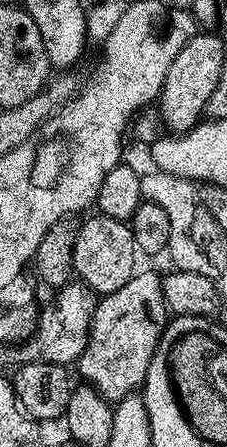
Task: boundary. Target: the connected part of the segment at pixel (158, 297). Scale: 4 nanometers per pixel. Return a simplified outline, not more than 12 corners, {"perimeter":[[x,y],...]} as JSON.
{"perimeter":[[158,274],[92,306],[75,362],[106,401],[142,388],[167,324]]}

